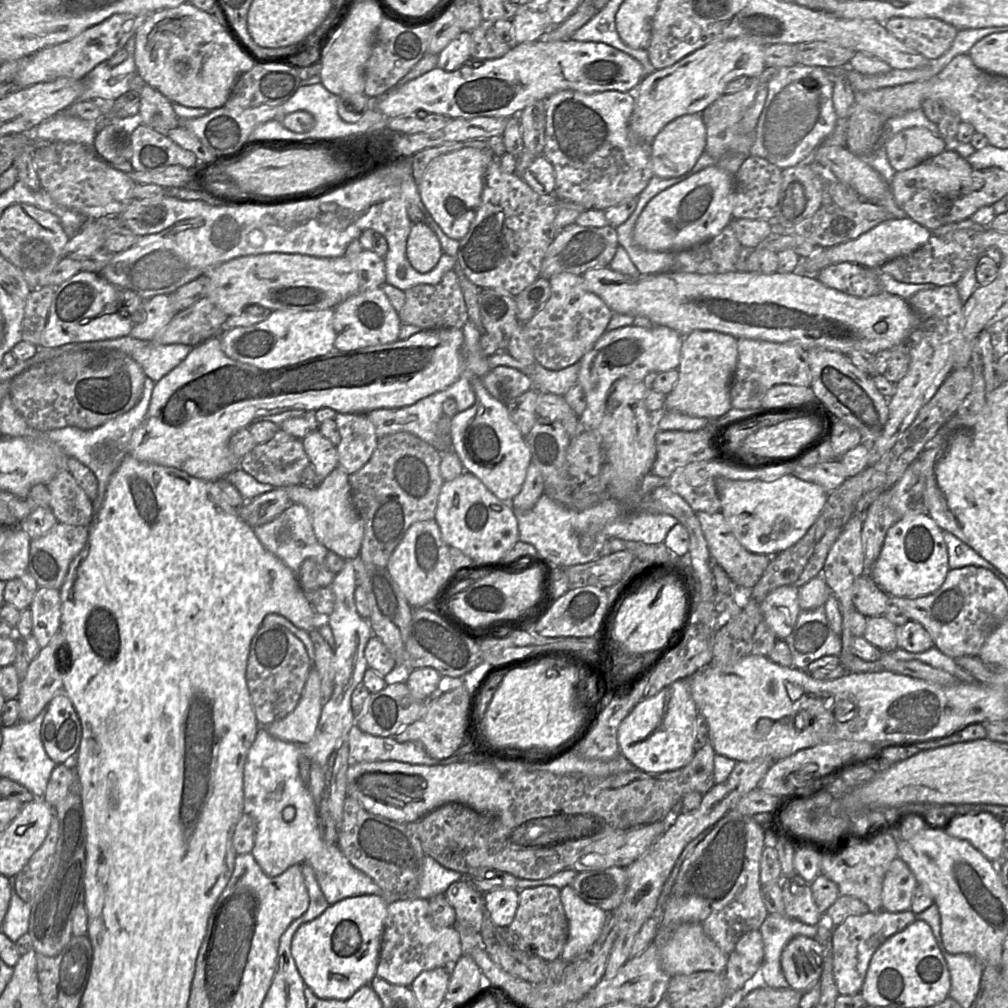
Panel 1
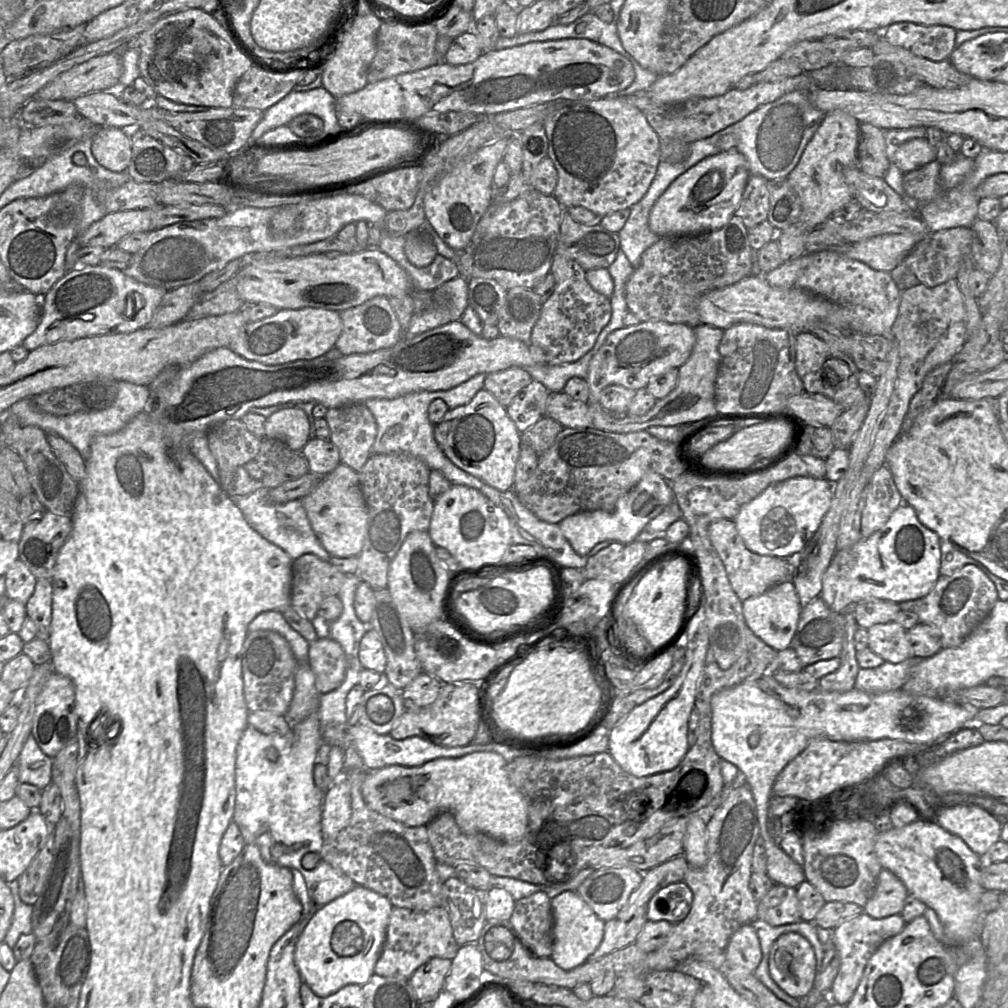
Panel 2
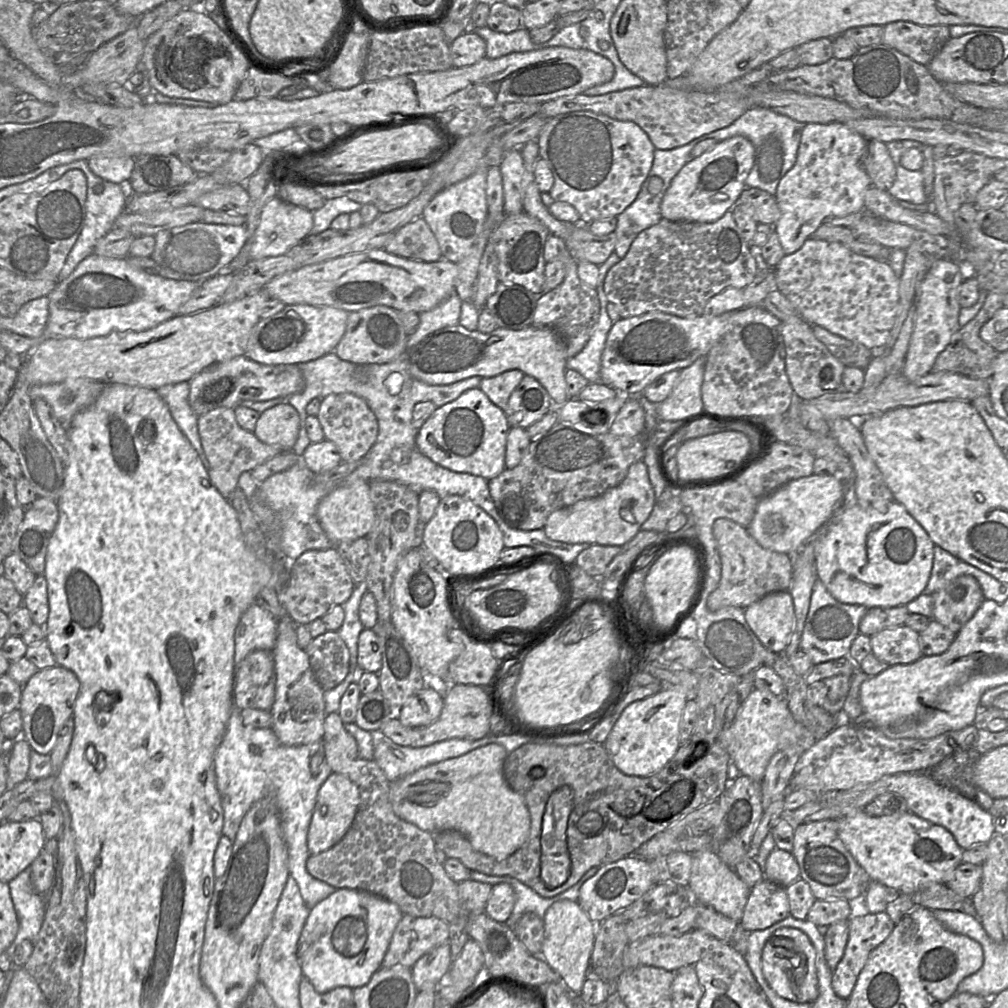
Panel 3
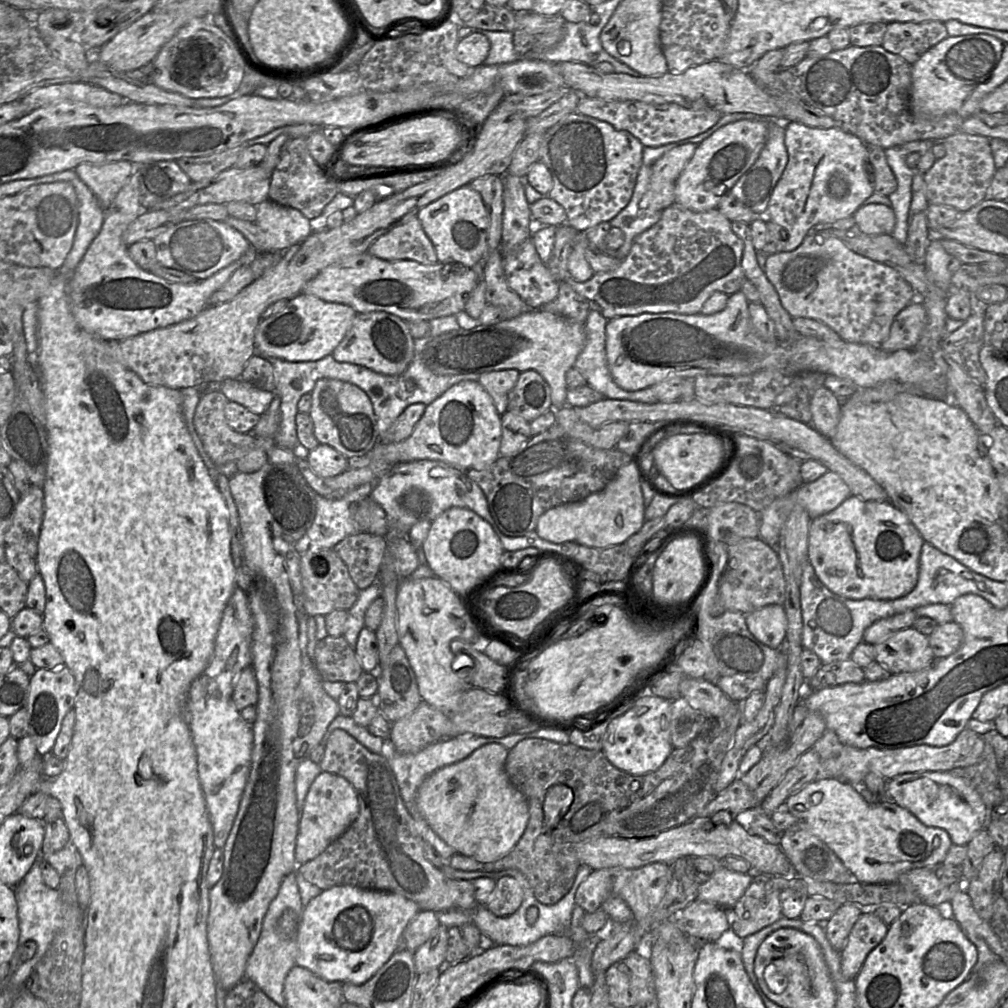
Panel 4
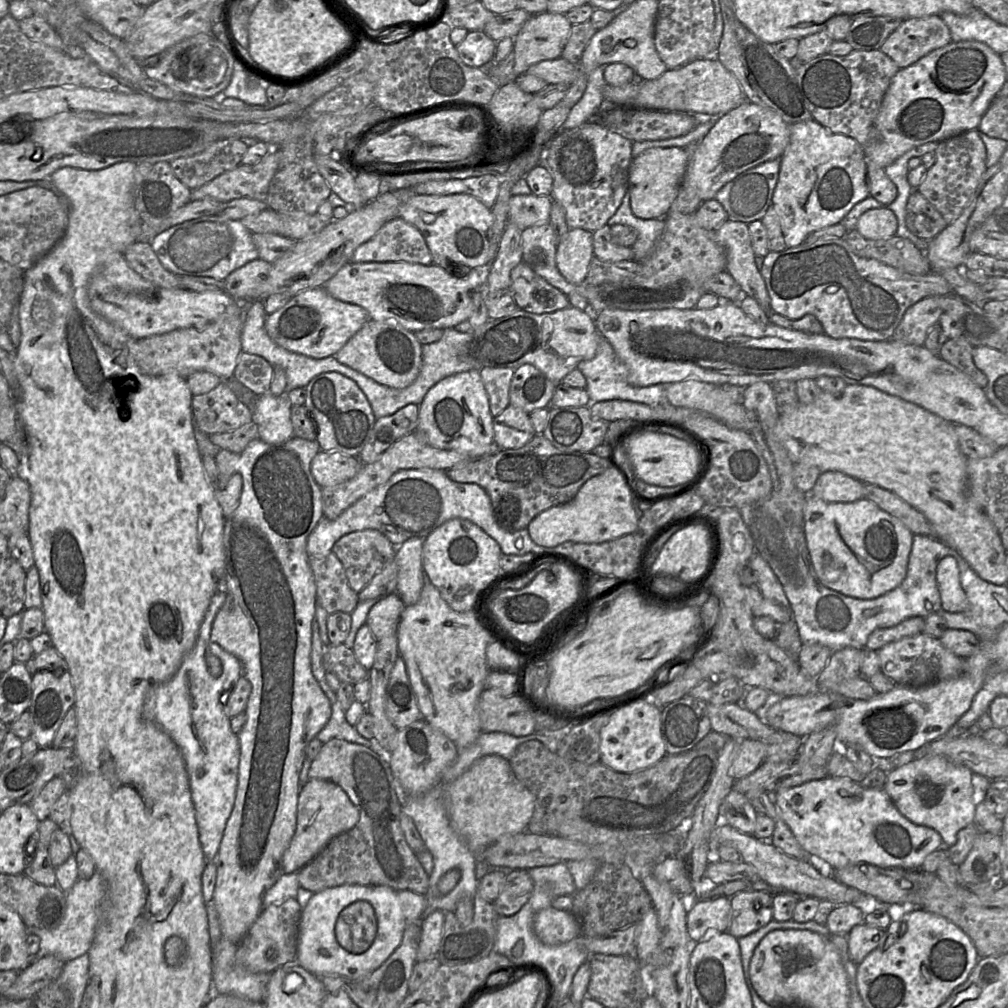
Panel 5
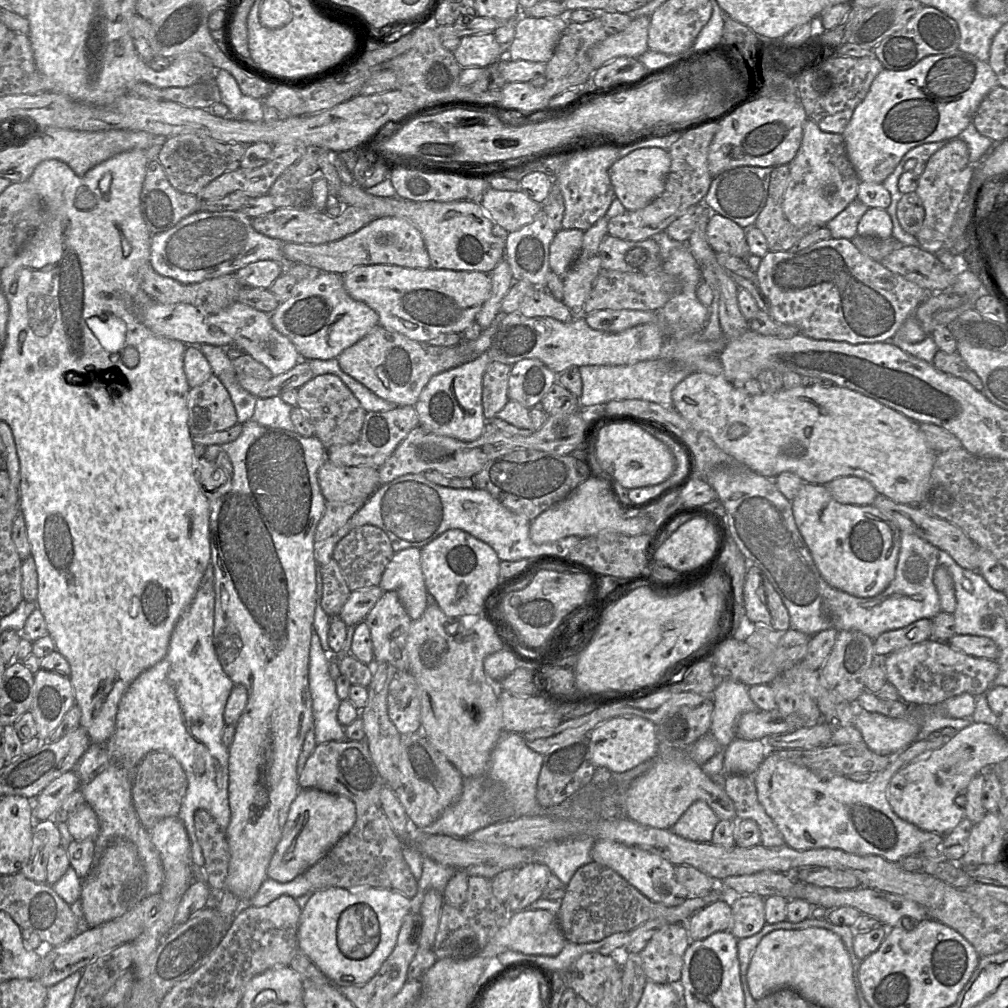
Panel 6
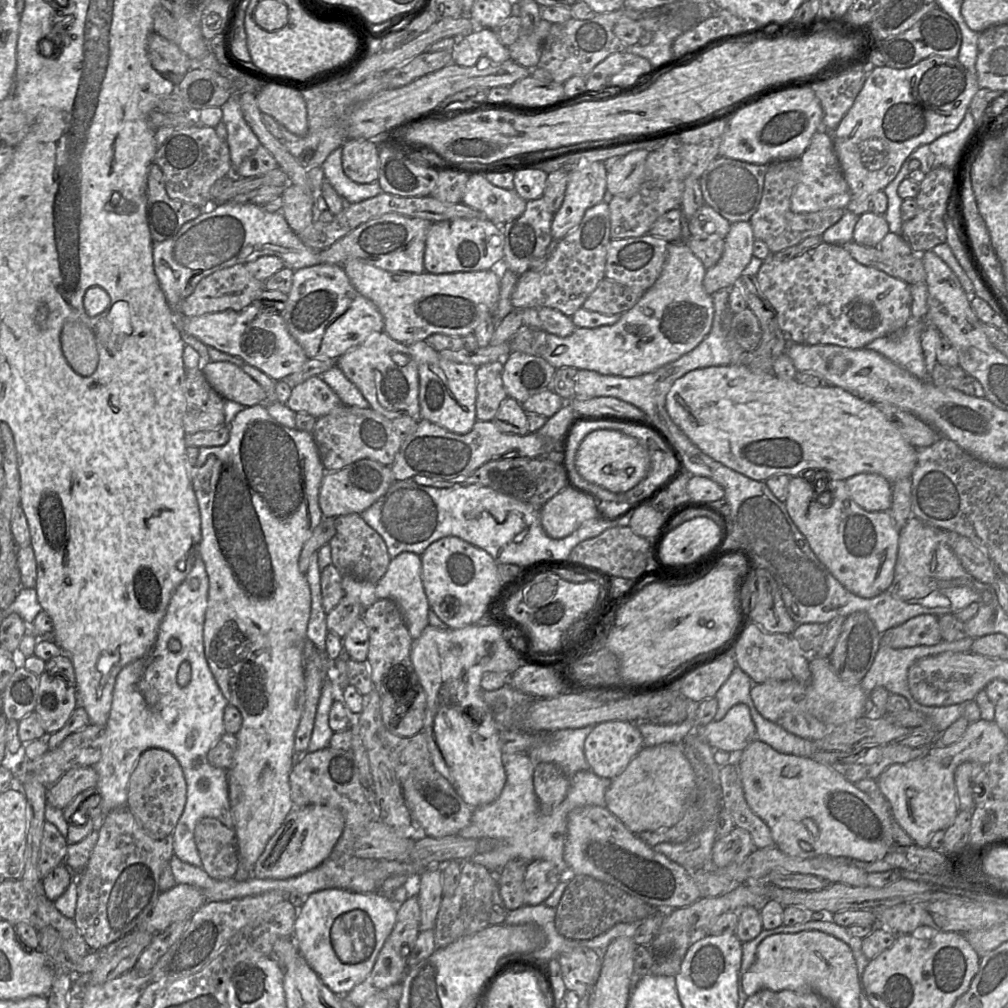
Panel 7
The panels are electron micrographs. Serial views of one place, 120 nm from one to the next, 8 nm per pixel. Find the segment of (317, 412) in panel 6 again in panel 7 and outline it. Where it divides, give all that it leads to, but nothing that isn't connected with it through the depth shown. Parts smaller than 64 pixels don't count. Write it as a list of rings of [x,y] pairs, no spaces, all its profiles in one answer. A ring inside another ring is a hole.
[[[313,376],[292,387],[285,405],[295,413],[303,412],[318,419],[343,404],[321,377]]]

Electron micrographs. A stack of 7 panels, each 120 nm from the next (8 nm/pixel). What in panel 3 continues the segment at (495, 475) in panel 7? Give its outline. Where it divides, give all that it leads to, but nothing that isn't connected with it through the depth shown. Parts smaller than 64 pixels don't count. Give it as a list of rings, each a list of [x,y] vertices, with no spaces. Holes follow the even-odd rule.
[[[558,421],[549,431],[531,439],[521,462],[488,480],[490,495],[506,524],[514,529],[543,529],[551,513],[581,500],[595,498],[619,485],[629,467],[645,456],[644,436],[589,434]]]

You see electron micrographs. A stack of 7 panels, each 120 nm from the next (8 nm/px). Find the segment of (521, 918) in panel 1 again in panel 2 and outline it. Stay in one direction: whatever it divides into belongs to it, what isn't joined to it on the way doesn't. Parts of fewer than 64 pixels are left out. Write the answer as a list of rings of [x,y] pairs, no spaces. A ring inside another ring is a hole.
[[[539,891],[516,901],[509,922],[531,955],[551,958],[554,918],[551,899],[546,893]]]

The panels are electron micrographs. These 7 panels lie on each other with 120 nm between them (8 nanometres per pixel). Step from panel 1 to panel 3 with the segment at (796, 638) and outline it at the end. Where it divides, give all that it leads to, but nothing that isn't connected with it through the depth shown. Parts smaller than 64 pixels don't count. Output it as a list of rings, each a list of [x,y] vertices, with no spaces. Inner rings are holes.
[[[817,578],[811,594],[800,649],[809,656],[813,664],[848,656],[853,640],[860,633],[859,623],[867,610],[868,608],[862,605],[839,602],[827,591],[822,581]]]

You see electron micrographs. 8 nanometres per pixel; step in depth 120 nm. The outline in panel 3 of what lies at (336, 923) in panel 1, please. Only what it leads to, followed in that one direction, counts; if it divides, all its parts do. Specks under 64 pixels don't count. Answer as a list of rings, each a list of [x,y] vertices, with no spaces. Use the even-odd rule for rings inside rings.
[[[336,889],[310,909],[298,941],[297,958],[306,977],[323,994],[337,987],[366,985],[381,968],[394,930],[404,913],[395,903],[367,891]]]

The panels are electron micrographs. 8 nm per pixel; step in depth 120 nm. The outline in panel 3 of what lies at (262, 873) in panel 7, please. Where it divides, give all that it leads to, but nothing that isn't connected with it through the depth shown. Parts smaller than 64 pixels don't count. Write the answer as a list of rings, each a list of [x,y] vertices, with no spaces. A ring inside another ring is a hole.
[[[333,772],[320,787],[308,829],[310,855],[320,854],[337,844],[350,829],[360,804],[358,786],[343,774]]]

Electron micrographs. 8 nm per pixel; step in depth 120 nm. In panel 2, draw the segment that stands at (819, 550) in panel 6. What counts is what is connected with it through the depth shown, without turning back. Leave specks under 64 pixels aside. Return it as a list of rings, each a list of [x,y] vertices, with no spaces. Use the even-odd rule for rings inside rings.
[[[902,502],[882,528],[848,549],[837,550],[822,577],[820,597],[835,612],[866,600],[901,603],[926,596],[939,578],[940,538],[924,526],[913,507]]]

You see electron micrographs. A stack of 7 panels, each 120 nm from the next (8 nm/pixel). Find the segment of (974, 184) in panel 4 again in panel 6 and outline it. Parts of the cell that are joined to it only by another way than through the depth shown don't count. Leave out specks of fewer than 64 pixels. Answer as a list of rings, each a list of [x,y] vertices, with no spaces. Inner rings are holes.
[[[959,138],[948,141],[926,162],[916,189],[925,210],[923,225],[915,235],[920,247],[937,242],[943,243],[945,247],[956,213],[965,198],[973,175],[974,165],[969,160],[968,146]]]

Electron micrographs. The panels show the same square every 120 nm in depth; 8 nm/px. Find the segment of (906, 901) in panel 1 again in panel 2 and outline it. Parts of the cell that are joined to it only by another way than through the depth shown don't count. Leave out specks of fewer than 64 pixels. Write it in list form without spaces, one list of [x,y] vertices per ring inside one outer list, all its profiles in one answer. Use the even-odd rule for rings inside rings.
[[[882,869],[872,895],[862,909],[873,918],[900,914],[907,897],[908,891],[902,881],[891,871]]]

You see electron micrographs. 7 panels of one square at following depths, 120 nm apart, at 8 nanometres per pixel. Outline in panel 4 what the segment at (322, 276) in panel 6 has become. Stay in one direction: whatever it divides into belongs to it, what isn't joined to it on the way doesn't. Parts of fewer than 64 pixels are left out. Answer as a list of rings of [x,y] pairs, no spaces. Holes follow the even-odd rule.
[[[300,293],[289,299],[284,309],[260,320],[254,336],[256,354],[288,362],[320,360],[331,355],[350,329],[356,314],[348,305]]]

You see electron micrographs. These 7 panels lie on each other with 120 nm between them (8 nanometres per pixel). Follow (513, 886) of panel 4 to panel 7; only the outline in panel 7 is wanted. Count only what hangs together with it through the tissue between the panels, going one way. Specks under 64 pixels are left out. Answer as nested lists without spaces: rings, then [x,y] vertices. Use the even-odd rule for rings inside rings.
[[[546,860],[528,862],[523,882],[524,905],[543,903],[562,880],[556,867]]]

